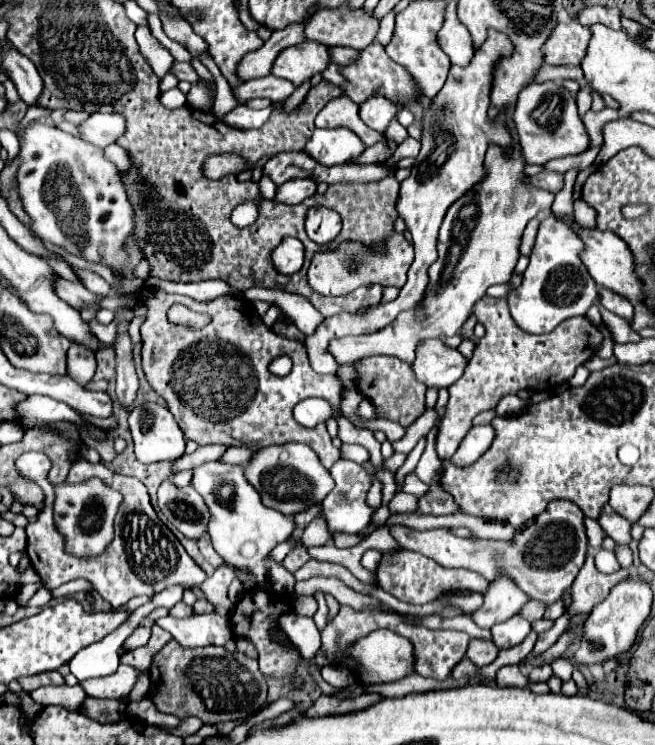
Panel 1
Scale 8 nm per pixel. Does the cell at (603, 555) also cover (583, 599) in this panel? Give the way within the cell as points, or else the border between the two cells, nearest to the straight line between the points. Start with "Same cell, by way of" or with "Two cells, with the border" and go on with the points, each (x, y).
Two cells, with the border (595, 552), (595, 565), (596, 568), (602, 574), (610, 575), (618, 572), (618, 570), (621, 570), (621, 568)

